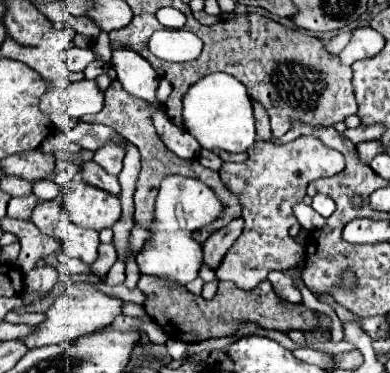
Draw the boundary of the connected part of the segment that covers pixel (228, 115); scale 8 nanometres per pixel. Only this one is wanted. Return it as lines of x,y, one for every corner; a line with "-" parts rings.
224,72
208,74
198,80
182,98
182,118
184,128
200,142
206,150
226,150
226,152
246,152
256,142
252,100
234,76

